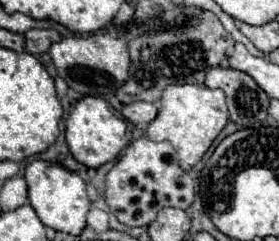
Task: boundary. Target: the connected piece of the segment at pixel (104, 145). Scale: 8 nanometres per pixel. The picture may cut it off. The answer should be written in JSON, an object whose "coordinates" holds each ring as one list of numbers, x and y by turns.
{"coordinates":[[83,97,69,113,69,119,65,121,65,139,73,157,85,167,99,169,103,163,113,161,121,153,121,149,131,141,131,127,127,137,127,121,119,119,115,113,119,111,115,111,101,97]]}

